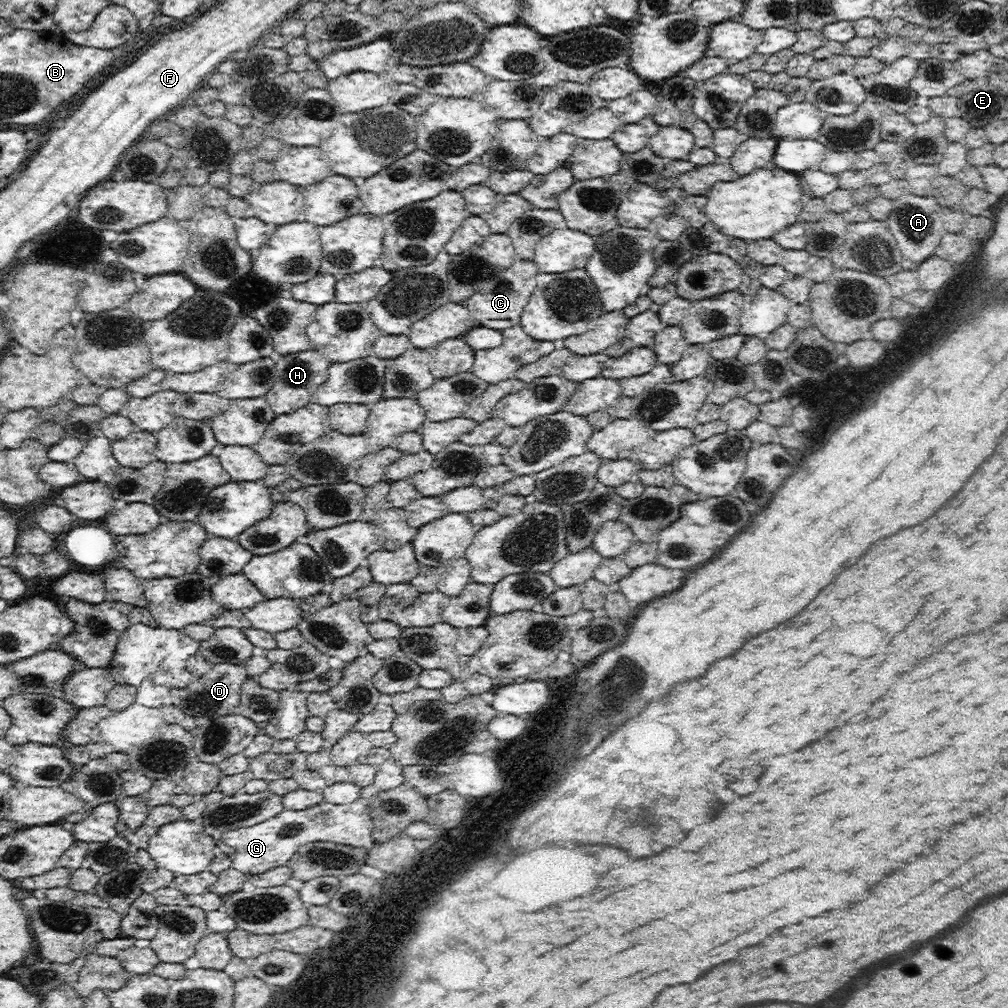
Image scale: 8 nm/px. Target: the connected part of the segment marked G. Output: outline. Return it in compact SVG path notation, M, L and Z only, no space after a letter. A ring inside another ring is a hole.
M391 756L378 767L373 783L362 787L359 798L352 803L326 804L326 814L324 814L324 801L304 810L283 809L280 814L260 824L224 832L220 839L235 848L231 867L248 876L262 874L274 866L286 865L303 844L319 841L346 844L369 851L376 843L373 838L373 820L369 814L370 802L380 791L392 790L405 781L403 766Z

